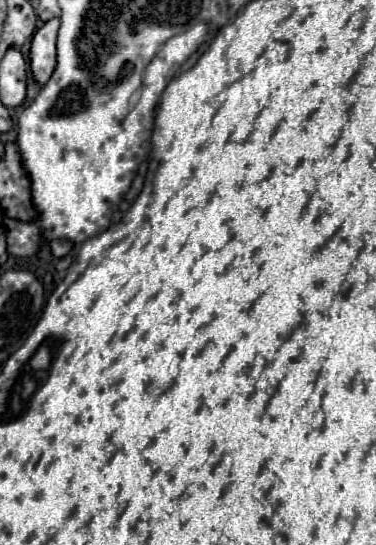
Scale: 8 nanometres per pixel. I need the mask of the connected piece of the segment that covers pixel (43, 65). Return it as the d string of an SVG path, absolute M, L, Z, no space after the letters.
M53 18L45 22L33 36L31 40L31 74L37 84L45 84L57 64L57 54L55 54L55 40L57 40L57 30L59 30L59 18Z

